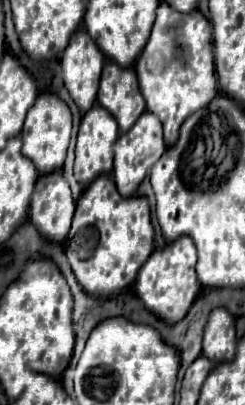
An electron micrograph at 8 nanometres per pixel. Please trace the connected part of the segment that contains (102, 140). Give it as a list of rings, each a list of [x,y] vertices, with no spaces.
[[[94,104],[88,114],[82,116],[80,130],[76,136],[76,162],[74,176],[82,186],[88,186],[98,174],[112,170],[112,144],[118,138],[116,118]]]

